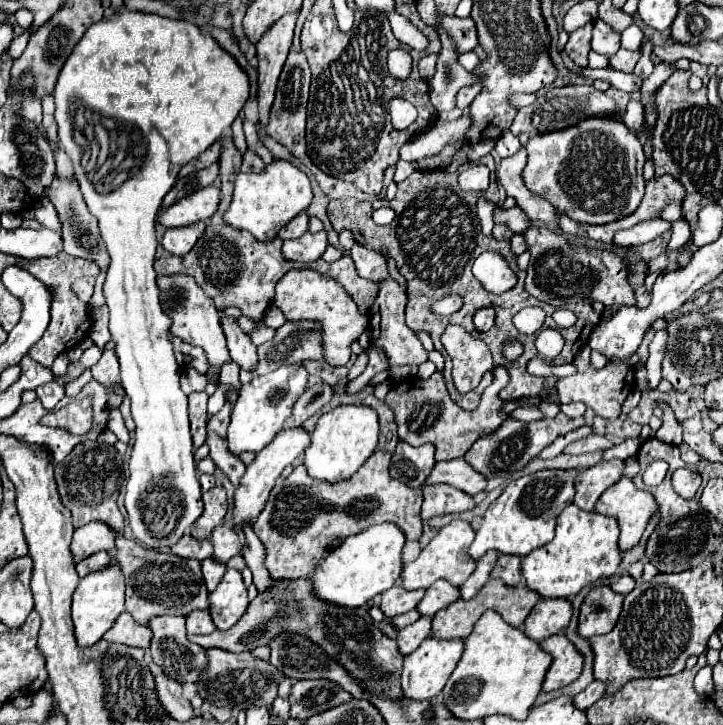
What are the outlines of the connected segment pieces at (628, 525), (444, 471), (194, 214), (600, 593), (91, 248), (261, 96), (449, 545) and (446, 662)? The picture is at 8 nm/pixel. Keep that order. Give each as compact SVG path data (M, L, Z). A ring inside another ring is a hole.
M622 476L602 494L594 510L618 518L620 550L630 550L640 542L650 518L658 514L658 502L650 496L650 492L638 490L630 478Z
M456 458L456 460L436 462L436 466L430 472L430 476L426 478L424 486L430 486L430 484L450 484L450 486L474 496L484 490L486 478L482 478L476 470L472 470L464 462L464 458Z
M206 186L180 202L174 202L168 210L162 210L158 214L158 222L164 224L166 228L176 228L176 226L188 226L200 220L208 220L220 202L220 188L216 186Z
M610 586L592 588L580 610L578 632L584 638L610 632L618 622L618 616L622 612L622 602L624 596L616 594Z
M54 180L50 190L48 190L48 200L54 204L54 208L58 210L58 218L62 222L62 238L64 238L64 252L72 254L72 256L80 256L80 258L90 258L96 260L98 266L102 270L106 270L108 266L108 254L106 254L106 246L100 238L98 232L98 224L96 218L88 212L84 198L78 190L76 182L66 182L66 180Z
M298 12L282 16L278 22L274 22L266 34L256 42L256 52L260 56L258 64L258 110L260 110L260 122L268 122L268 112L274 100L274 90L278 76L282 72L282 66L286 62L294 24L296 24Z
M452 520L448 526L444 526L432 538L432 542L426 548L422 548L420 556L414 562L404 564L404 572L402 572L404 574L404 588L406 590L428 588L440 578L450 580L454 586L464 584L470 578L470 574L474 572L474 566L476 566L476 560L468 556L468 546L474 542L474 536L476 536L476 532L470 526L470 522L466 522L466 520Z
M428 636L418 646L418 650L408 654L404 660L404 670L402 670L404 696L410 700L432 700L432 698L436 698L442 692L444 684L448 682L450 674L454 672L456 664L460 662L462 652L464 652L464 640L462 638L442 640L436 636Z

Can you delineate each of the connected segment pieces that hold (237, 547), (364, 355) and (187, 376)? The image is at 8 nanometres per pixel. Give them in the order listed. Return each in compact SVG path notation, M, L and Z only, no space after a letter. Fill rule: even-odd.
M216 526L212 532L212 542L214 542L214 558L220 562L228 562L232 556L240 554L242 550L242 538L238 536L238 530L232 526Z
M364 350L360 355L357 356L355 363L351 367L348 373L348 382L357 378L365 369L368 364L368 351Z
M186 368L182 370L182 390L184 394L190 394L190 392L200 392L204 390L208 378L200 372L196 372L194 368Z

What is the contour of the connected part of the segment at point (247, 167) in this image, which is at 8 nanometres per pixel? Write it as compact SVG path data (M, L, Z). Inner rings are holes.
M246 152L244 154L244 164L242 164L242 168L240 168L242 172L262 172L264 170L264 164L262 164L262 160L254 154L254 152Z

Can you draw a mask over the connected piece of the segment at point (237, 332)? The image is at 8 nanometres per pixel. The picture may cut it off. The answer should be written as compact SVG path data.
M220 318L226 340L228 340L228 350L230 358L244 370L252 372L258 366L258 354L256 346L250 342L250 336L246 336L240 326L236 324L234 318Z

